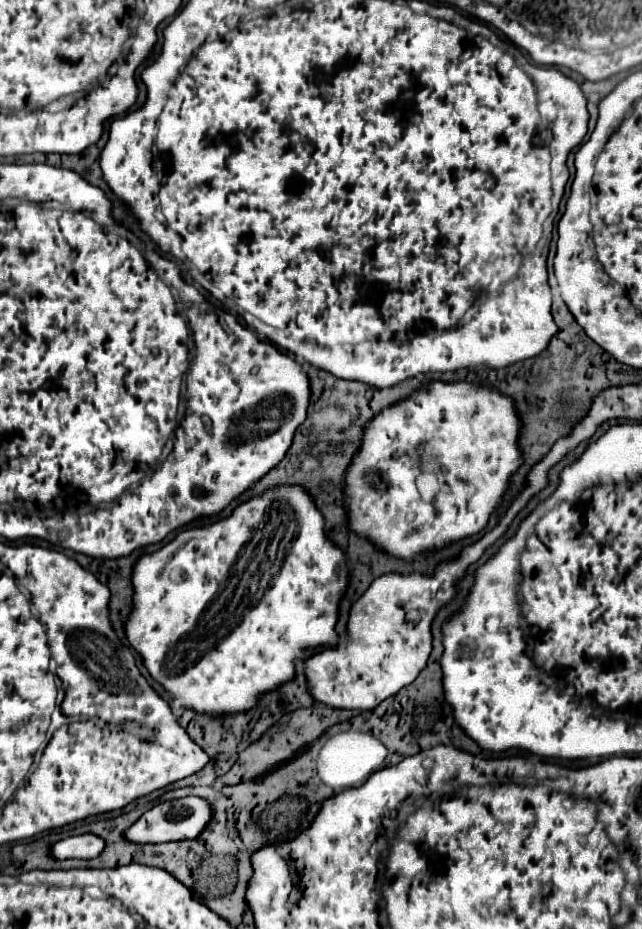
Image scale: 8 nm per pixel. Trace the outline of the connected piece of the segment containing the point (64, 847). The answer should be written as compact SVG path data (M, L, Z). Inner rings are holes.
M81 834L81 836L71 836L55 842L49 848L49 856L55 860L67 860L67 858L81 858L81 860L91 860L101 854L105 848L105 842L99 836L93 834Z

